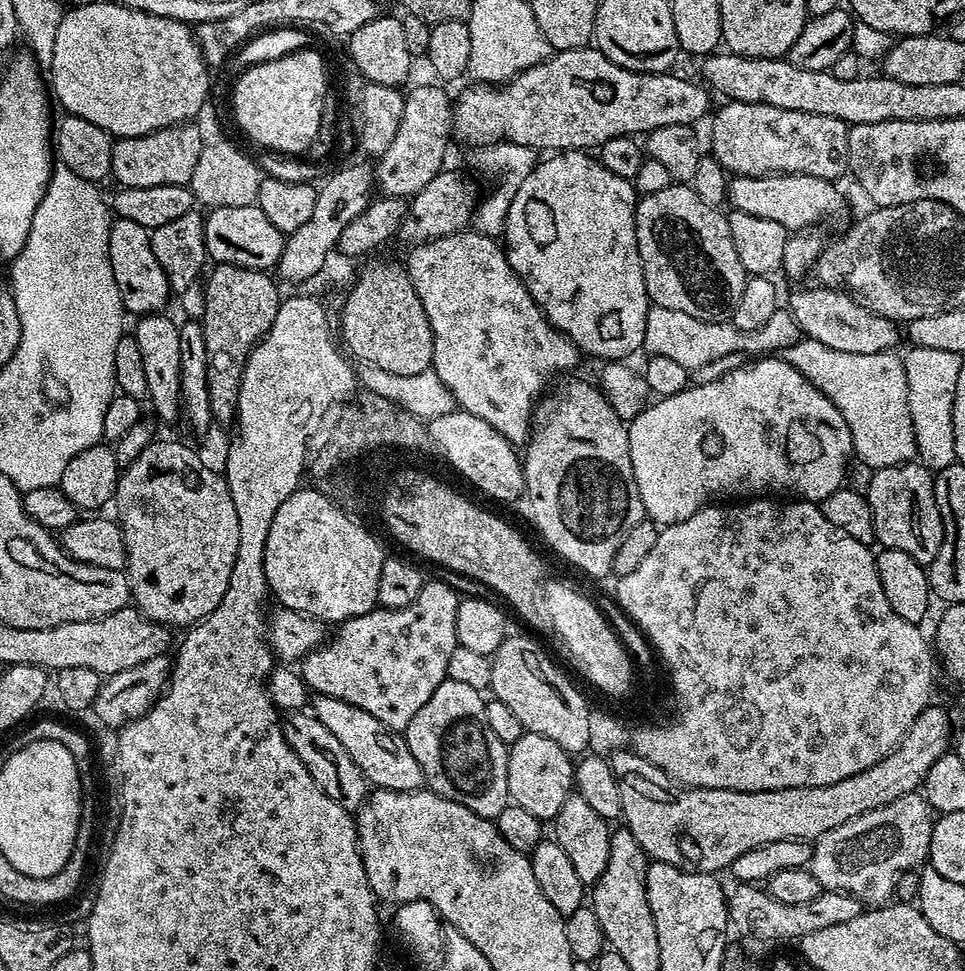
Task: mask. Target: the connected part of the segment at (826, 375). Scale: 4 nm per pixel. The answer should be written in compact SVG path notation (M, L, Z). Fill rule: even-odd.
M801 338L783 349L782 358L801 372L846 418L855 459L867 468L898 466L916 460L914 424L910 422L910 402L906 390L903 359L895 351L878 354L846 354L830 350L822 342Z

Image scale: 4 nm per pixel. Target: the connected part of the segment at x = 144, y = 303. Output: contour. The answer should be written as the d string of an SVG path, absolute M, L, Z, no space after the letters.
M113 219L110 238L108 239L110 266L114 270L114 282L118 282L118 294L124 303L125 313L136 312L137 317L149 314L160 314L165 311L170 297L168 279L158 266L152 249L152 238L149 229L138 226L138 222Z

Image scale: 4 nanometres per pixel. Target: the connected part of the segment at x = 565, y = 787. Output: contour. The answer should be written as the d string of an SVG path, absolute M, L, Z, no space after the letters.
M525 732L518 742L514 742L508 750L508 794L511 803L522 806L529 814L534 814L541 822L555 821L562 802L574 792L574 760L569 753L558 746L558 742L550 742L550 738L542 738L542 734Z

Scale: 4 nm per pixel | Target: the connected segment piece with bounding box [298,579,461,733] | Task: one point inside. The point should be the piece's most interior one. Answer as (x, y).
(388, 662)

